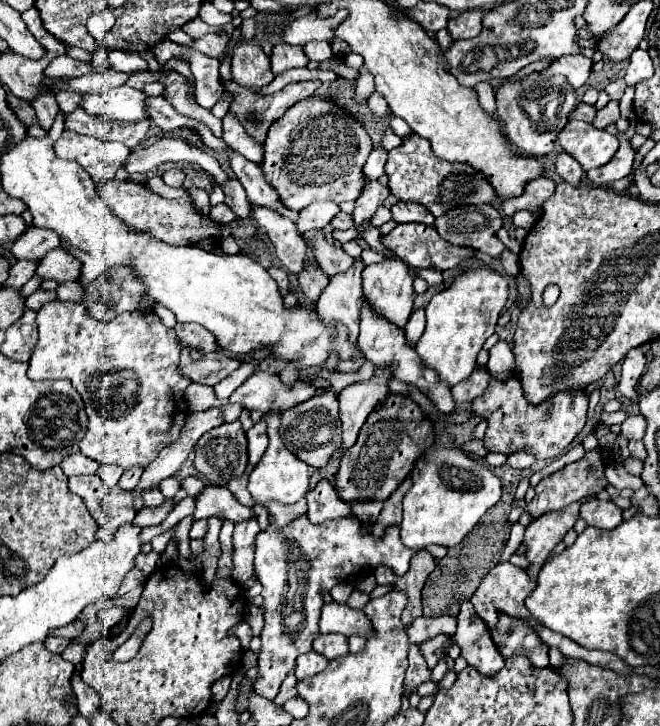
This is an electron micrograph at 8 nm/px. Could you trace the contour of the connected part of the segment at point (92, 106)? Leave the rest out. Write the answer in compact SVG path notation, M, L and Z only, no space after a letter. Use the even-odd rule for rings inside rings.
M130 86L115 87L101 95L86 95L81 106L89 114L104 114L122 122L140 122L148 118L146 94Z

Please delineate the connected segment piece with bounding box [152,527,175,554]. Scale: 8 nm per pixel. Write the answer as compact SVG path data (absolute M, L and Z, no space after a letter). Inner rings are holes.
M175 527L167 530L162 534L162 536L158 536L158 538L154 538L152 540L152 548L154 548L154 552L158 552L158 554L162 554L164 550L166 550L166 546L168 546L168 542L170 542L172 538L172 532Z

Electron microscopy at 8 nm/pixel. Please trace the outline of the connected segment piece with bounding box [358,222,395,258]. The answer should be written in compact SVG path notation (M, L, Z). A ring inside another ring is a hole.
M364 222L364 224L360 224L358 228L360 228L360 232L362 232L362 238L368 243L372 250L382 252L382 254L384 254L384 258L394 258L395 254L378 242L380 230L378 230L376 226L370 226L368 222Z

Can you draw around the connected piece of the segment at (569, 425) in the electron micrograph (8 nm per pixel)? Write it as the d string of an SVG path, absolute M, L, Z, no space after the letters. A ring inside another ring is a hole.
M516 374L506 380L498 380L492 376L484 396L472 402L472 414L478 418L484 416L484 420L488 422L488 430L484 436L484 446L488 452L514 454L524 450L528 454L534 454L538 460L546 460L560 456L584 428L588 402L590 392L582 388L560 390L540 404L530 404L522 392L522 382Z

